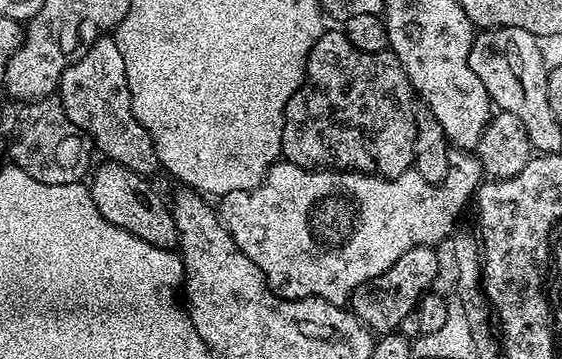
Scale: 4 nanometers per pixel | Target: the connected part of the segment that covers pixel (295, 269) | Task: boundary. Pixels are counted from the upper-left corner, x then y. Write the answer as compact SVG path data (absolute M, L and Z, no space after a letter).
M458 148L449 152L447 175L438 184L425 180L413 168L396 178L385 178L338 168L308 168L280 160L270 166L260 186L222 195L221 217L237 248L261 268L271 291L280 298L320 298L343 304L361 284L381 276L409 248L435 248L442 238L450 239L459 213L467 202L469 206L484 178L478 157Z

